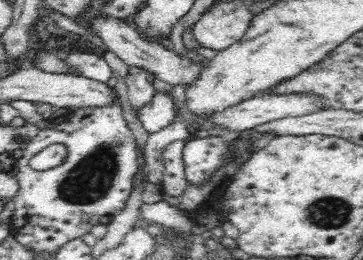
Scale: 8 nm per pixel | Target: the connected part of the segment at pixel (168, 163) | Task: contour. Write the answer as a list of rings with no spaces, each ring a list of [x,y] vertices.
[[[188,138],[176,140],[166,145],[162,151],[164,178],[162,181],[163,199],[165,196],[178,197],[189,186],[184,169],[183,150]]]

